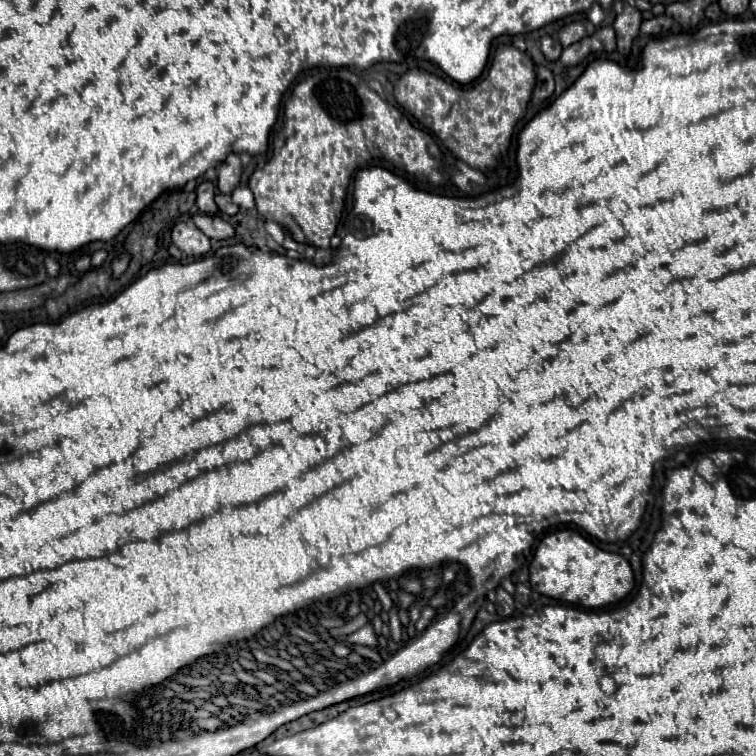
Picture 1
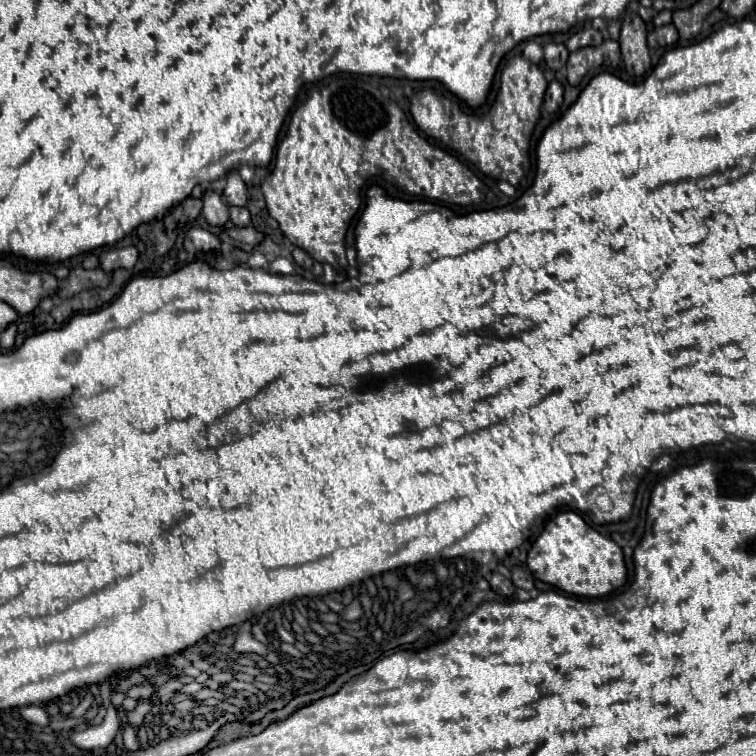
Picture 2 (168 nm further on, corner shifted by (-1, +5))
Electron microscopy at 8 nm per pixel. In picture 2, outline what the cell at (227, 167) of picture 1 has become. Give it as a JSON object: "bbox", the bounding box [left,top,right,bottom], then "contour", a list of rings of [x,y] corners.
{"bbox":[222,170,246,206],"contour":[[[238,170],[228,172],[228,176],[226,176],[226,188],[222,192],[222,198],[228,204],[234,204],[234,206],[244,206],[246,204],[246,184],[240,178]]]}

